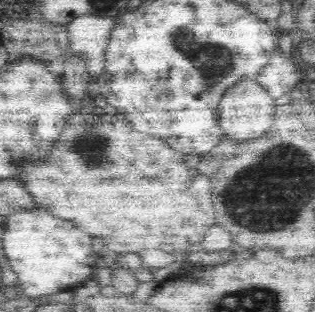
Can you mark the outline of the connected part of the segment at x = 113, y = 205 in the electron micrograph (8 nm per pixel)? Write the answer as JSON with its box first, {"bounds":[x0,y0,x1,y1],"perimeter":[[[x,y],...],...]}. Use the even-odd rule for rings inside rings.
{"bounds":[19,109,215,254],"perimeter":[[[87,109],[77,110],[69,115],[67,119],[67,127],[59,139],[59,147],[55,147],[55,151],[51,153],[51,159],[45,157],[45,161],[29,161],[25,163],[23,161],[23,177],[19,177],[19,180],[25,181],[23,186],[33,196],[33,200],[37,203],[38,207],[43,207],[49,210],[54,216],[61,219],[73,222],[79,229],[82,229],[85,233],[91,236],[104,238],[106,248],[110,248],[117,254],[123,253],[139,253],[142,249],[163,249],[165,253],[171,253],[171,251],[179,251],[179,249],[191,249],[197,241],[201,241],[205,237],[205,233],[201,231],[207,231],[211,225],[215,225],[215,211],[213,211],[213,201],[211,201],[211,183],[205,175],[201,175],[197,169],[189,169],[183,161],[183,155],[177,153],[177,151],[171,151],[171,147],[167,147],[164,139],[155,139],[151,135],[145,135],[140,131],[133,131],[130,123],[124,118],[123,114],[109,111],[105,115],[105,111],[87,111]]]}

